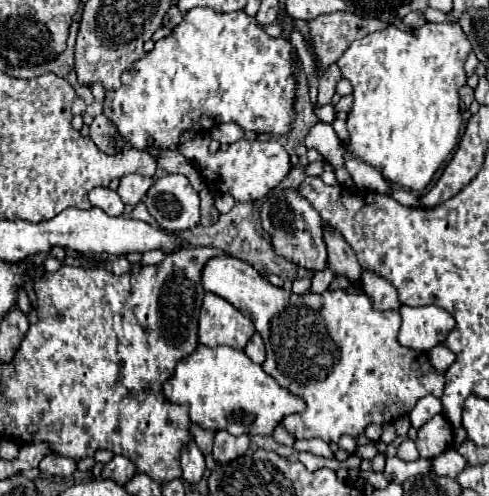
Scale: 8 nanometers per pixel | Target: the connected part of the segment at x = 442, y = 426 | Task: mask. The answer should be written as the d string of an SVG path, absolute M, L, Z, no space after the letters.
M439 414L435 418L431 418L417 436L417 450L421 454L421 458L435 458L441 452L445 452L449 446L453 446L453 426L451 422Z

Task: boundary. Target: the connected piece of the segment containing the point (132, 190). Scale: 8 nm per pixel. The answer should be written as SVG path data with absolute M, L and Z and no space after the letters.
M127 174L121 178L121 184L117 188L117 194L125 204L139 204L141 198L147 194L151 188L153 180L149 176L139 176L139 174Z

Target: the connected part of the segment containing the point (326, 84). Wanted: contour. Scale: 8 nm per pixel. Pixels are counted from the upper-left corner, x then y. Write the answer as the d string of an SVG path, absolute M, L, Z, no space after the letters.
M331 64L319 78L319 96L315 106L325 106L331 104L331 98L335 94L335 84L341 80L341 72L337 64Z

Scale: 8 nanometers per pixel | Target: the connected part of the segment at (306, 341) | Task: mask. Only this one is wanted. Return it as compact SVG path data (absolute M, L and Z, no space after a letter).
M217 256L217 258L211 258L211 260L205 264L205 268L203 268L203 288L205 288L207 292L213 292L213 294L225 298L225 300L231 302L239 312L243 312L243 316L247 316L247 318L253 320L255 330L261 334L261 338L263 338L263 342L265 342L265 350L267 350L267 358L265 358L265 362L261 364L261 368L263 368L281 388L287 388L287 392L291 392L293 396L299 396L299 398L305 400L307 408L305 408L303 412L285 416L283 422L281 422L281 426L283 426L293 438L297 438L297 440L299 440L299 438L321 438L321 440L325 440L325 442L339 442L339 438L345 436L345 434L357 438L357 436L361 436L361 434L365 432L365 428L367 428L369 424L389 424L391 420L395 420L395 418L399 418L399 416L407 416L407 414L415 408L417 400L423 398L423 396L429 396L429 394L433 394L433 396L437 396L437 398L443 396L445 372L437 372L425 352L419 352L419 350L401 346L401 344L397 342L397 332L399 332L399 324L401 324L399 312L397 312L397 310L375 310L373 300L371 300L365 292L355 292L355 294L351 294L351 292L347 292L347 290L343 290L343 288L337 288L337 290L325 290L323 294L311 294L311 292L307 292L307 294L293 294L291 290L273 286L267 278L263 278L259 272L255 272L255 268L251 268L251 264L247 264L247 262L243 262L243 260L235 260L233 256Z

